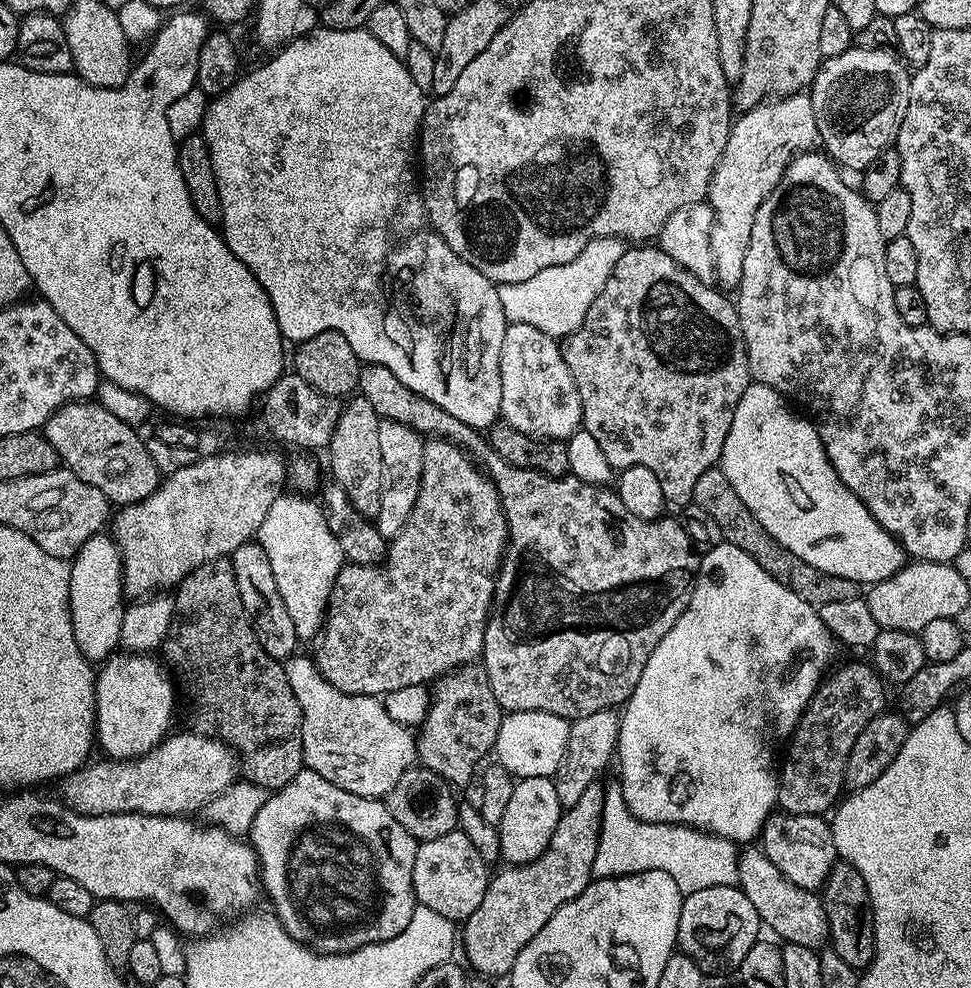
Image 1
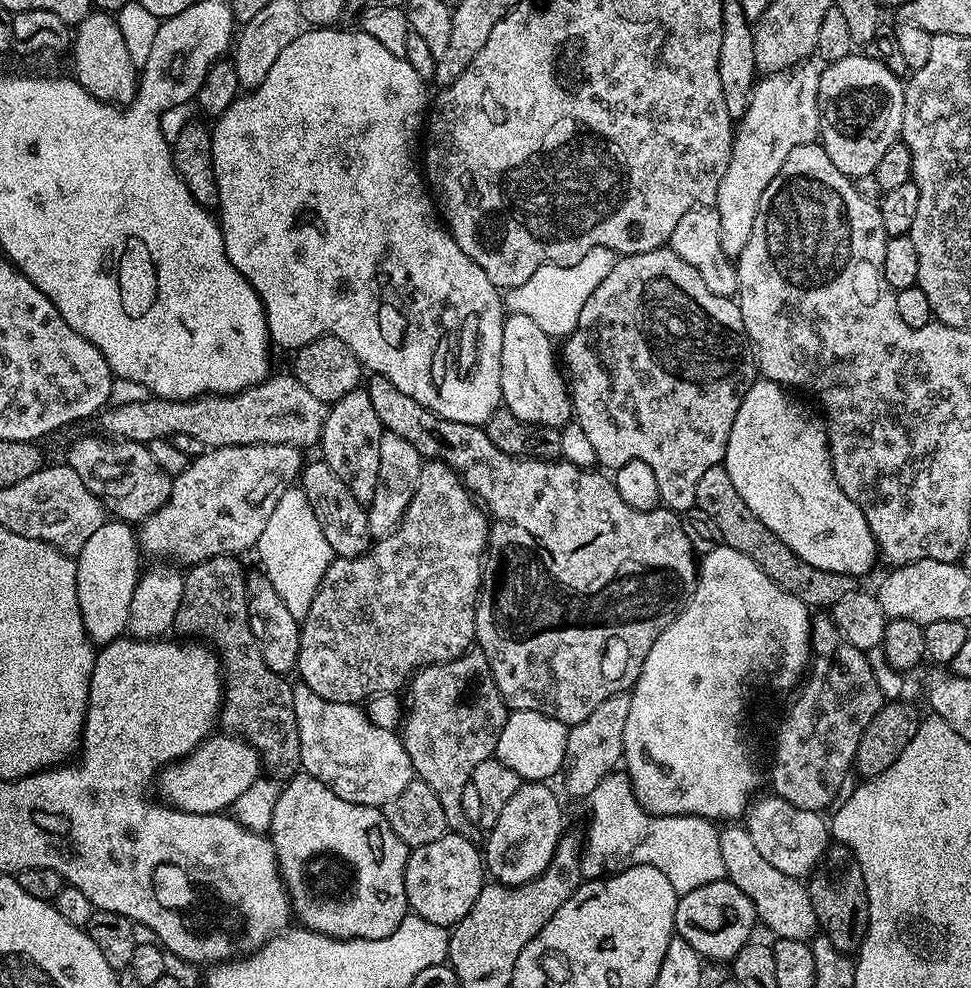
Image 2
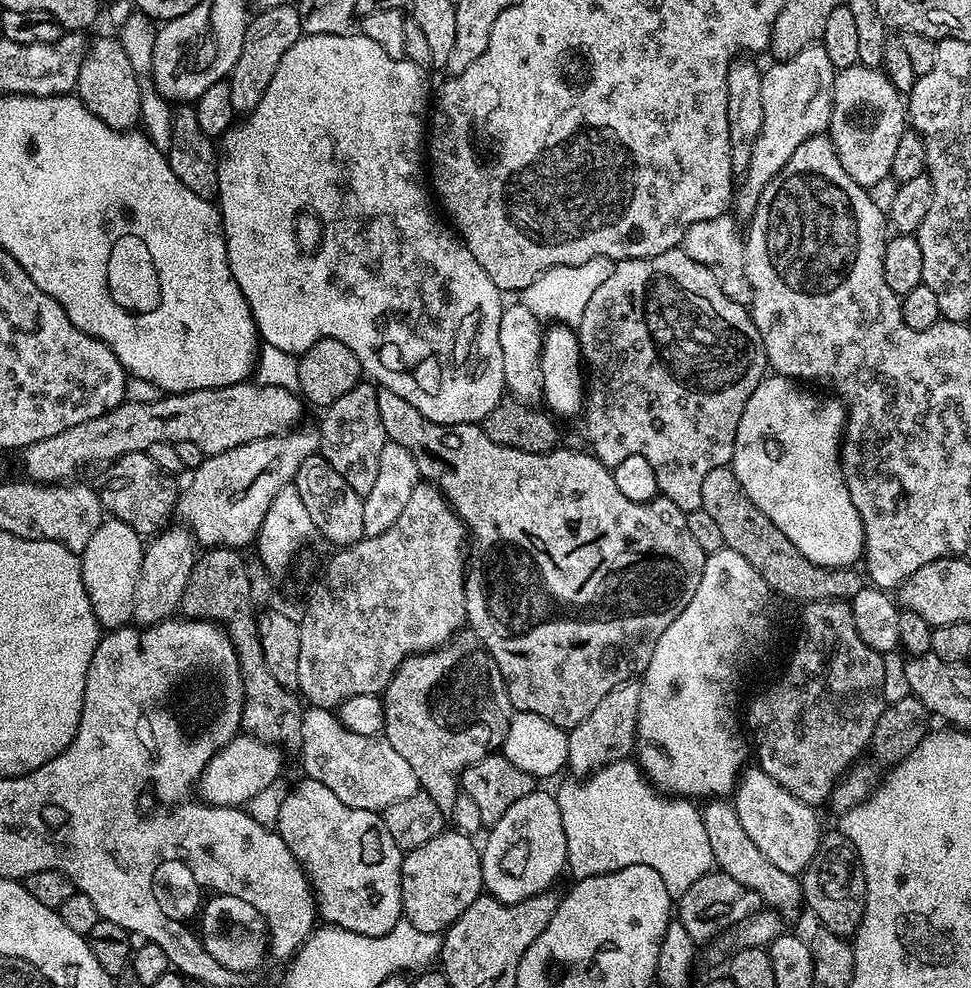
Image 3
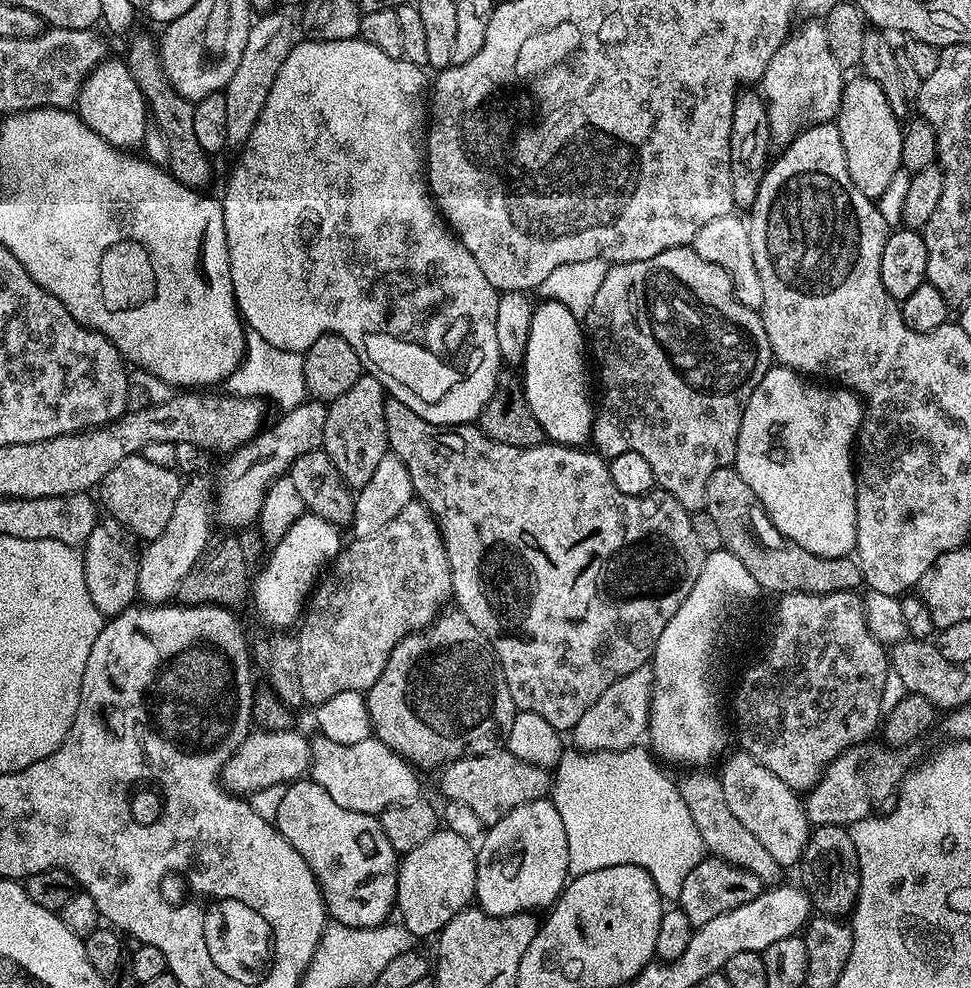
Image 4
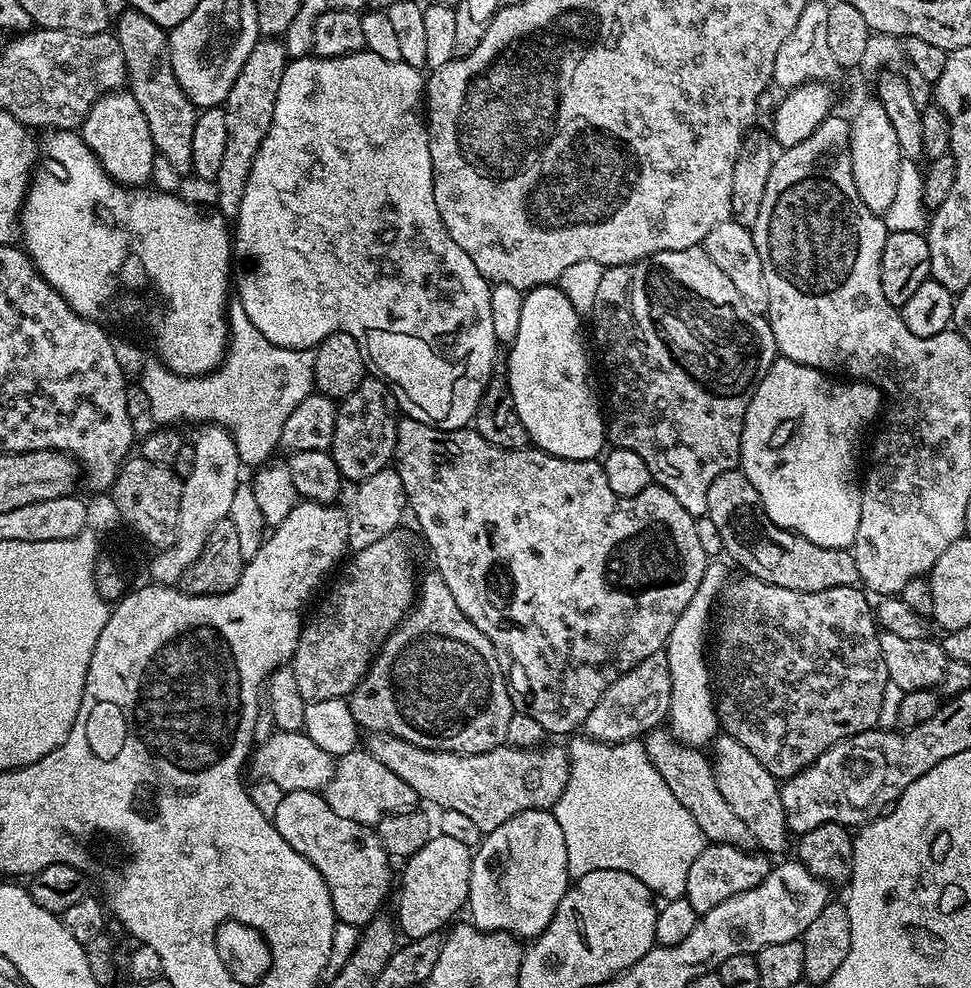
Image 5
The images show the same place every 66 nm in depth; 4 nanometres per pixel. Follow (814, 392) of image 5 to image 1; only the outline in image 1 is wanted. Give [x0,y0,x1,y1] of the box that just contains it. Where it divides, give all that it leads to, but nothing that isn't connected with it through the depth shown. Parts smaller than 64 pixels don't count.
[718,382,906,586]

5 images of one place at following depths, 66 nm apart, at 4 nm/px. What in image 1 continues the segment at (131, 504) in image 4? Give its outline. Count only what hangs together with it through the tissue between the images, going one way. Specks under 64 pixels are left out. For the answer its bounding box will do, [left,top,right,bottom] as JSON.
[42,402,162,506]

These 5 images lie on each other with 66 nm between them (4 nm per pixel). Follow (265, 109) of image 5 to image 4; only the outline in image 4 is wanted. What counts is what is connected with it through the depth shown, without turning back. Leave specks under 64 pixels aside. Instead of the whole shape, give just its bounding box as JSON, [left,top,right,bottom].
[224,10,294,146]

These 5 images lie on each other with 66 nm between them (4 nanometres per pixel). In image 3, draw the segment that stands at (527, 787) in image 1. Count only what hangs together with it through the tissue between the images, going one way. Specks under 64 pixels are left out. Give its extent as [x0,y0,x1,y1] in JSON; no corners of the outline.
[480,790,568,904]

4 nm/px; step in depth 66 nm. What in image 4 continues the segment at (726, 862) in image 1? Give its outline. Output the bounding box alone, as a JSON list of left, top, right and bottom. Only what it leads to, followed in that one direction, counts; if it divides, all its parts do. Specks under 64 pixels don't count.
[550,746,706,901]

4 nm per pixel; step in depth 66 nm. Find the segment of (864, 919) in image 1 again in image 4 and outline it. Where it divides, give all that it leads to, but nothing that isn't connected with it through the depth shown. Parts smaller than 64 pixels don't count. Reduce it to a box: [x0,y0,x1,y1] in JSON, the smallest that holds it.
[800,824,860,918]

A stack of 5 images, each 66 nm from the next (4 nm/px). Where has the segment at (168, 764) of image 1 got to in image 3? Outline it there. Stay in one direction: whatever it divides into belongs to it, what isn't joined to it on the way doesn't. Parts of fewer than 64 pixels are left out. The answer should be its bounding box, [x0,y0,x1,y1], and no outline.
[198,734,284,808]

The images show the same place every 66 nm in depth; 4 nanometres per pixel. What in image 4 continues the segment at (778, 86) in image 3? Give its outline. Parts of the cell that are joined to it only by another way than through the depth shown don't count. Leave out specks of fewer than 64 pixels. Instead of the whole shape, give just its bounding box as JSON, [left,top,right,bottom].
[762,18,846,142]

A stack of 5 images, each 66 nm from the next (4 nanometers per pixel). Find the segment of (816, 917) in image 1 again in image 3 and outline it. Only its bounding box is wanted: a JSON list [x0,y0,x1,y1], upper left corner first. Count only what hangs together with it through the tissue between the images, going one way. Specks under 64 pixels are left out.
[702,798,802,918]

